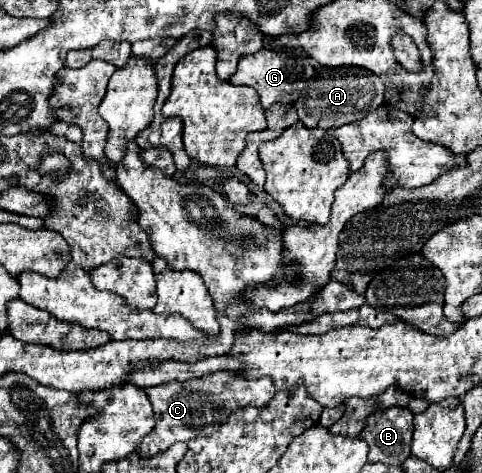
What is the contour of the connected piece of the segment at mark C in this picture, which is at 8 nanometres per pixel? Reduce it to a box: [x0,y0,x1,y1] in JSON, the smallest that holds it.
[136,373,275,457]

